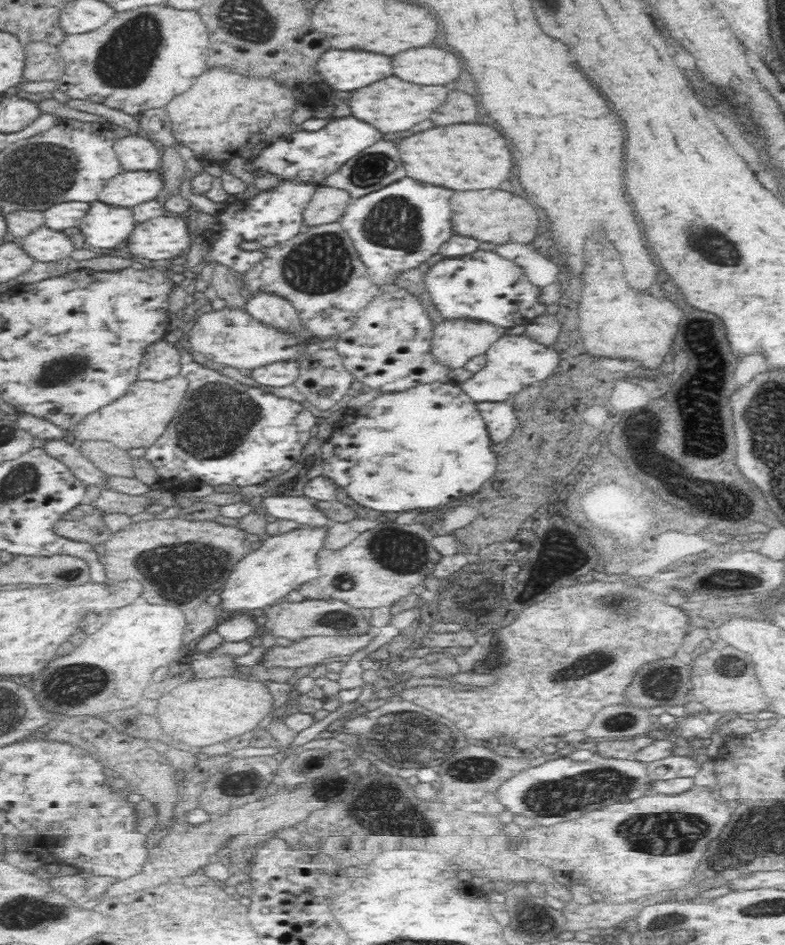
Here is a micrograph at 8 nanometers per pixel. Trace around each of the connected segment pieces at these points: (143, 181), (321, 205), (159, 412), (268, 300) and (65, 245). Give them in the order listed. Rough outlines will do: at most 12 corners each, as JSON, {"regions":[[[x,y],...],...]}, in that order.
{"regions":[[[122,171],[100,192],[110,206],[155,201],[163,177],[156,171]],[[318,185],[303,210],[305,228],[337,222],[354,198]],[[184,375],[136,380],[74,426],[80,440],[148,448],[188,390]],[[270,292],[246,293],[244,309],[264,324],[296,332],[294,306]],[[46,225],[14,242],[38,262],[74,252],[66,234]]]}

